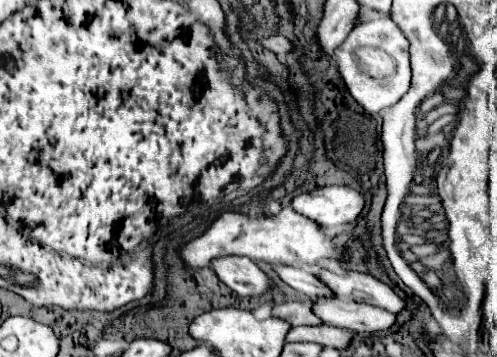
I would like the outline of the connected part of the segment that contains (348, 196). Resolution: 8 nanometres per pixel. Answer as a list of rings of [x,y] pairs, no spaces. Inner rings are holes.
[[[324,186],[294,196],[292,208],[314,220],[320,228],[334,228],[354,222],[364,208],[364,198],[348,186]]]

